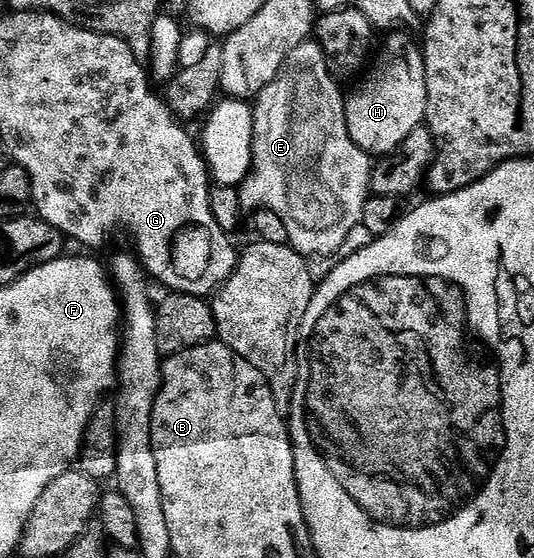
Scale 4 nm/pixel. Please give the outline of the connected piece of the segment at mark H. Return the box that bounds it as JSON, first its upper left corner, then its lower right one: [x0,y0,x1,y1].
[343,30,429,158]

